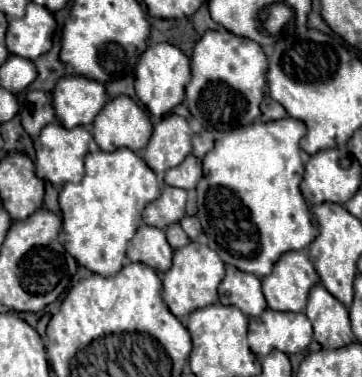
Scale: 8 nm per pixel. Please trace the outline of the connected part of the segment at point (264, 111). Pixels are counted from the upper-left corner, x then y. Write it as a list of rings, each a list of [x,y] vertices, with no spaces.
[[[265,96],[263,102],[261,102],[261,120],[263,122],[269,122],[269,120],[279,120],[279,118],[285,118],[287,112],[281,104],[277,104],[271,96]]]

